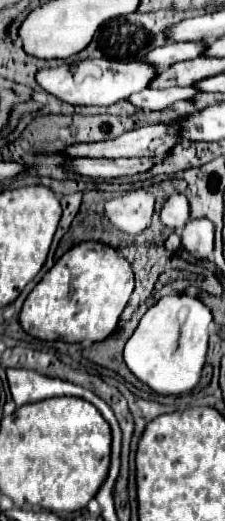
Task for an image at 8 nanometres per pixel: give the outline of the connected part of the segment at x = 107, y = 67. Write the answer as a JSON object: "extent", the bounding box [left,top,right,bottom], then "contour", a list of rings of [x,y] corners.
{"extent":[36,59,158,105],"contour":[[[84,59],[76,63],[64,63],[52,69],[42,69],[36,73],[36,81],[42,89],[46,89],[48,93],[56,95],[58,99],[70,105],[112,105],[146,89],[156,75],[158,75],[158,67],[146,61]]]}

